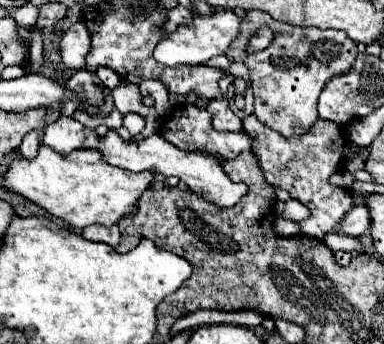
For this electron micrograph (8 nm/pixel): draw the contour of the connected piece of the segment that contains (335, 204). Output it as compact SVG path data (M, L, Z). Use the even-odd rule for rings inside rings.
M251 113L243 117L243 131L255 139L253 153L257 155L267 181L273 187L289 191L293 199L299 199L301 203L309 207L311 217L299 223L301 233L315 239L323 239L329 231L333 231L335 225L339 225L339 221L343 221L347 211L353 207L349 189L337 187L329 181L331 175L339 173L343 157L345 157L343 151L347 147L347 137L343 135L343 127L337 123L319 119L307 135L283 137L277 131L267 129L267 125L259 123L259 119Z

